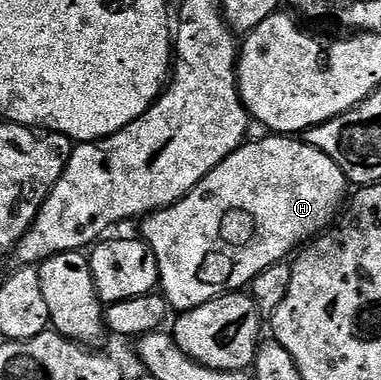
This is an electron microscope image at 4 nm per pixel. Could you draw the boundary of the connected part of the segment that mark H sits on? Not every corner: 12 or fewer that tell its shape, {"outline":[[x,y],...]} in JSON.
{"outline":[[298,137],[240,146],[142,219],[161,293],[250,287],[336,221],[347,177]]}

